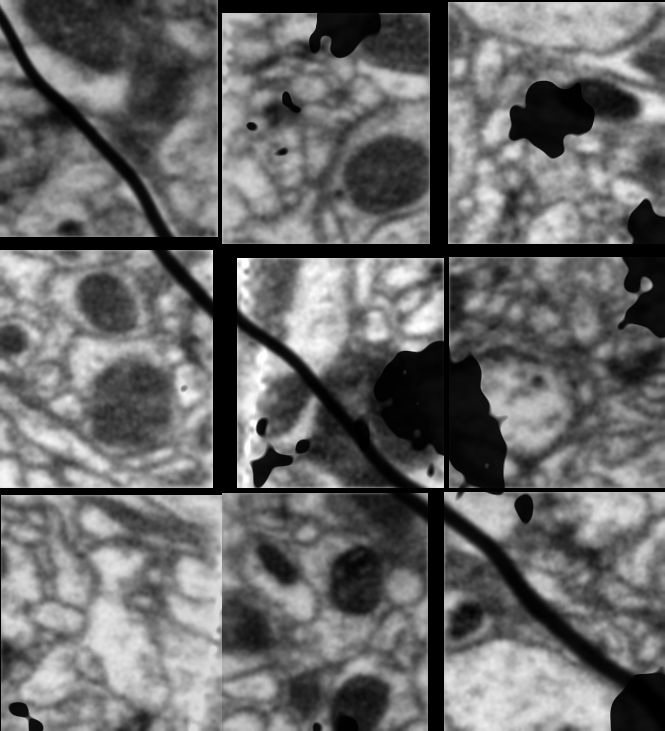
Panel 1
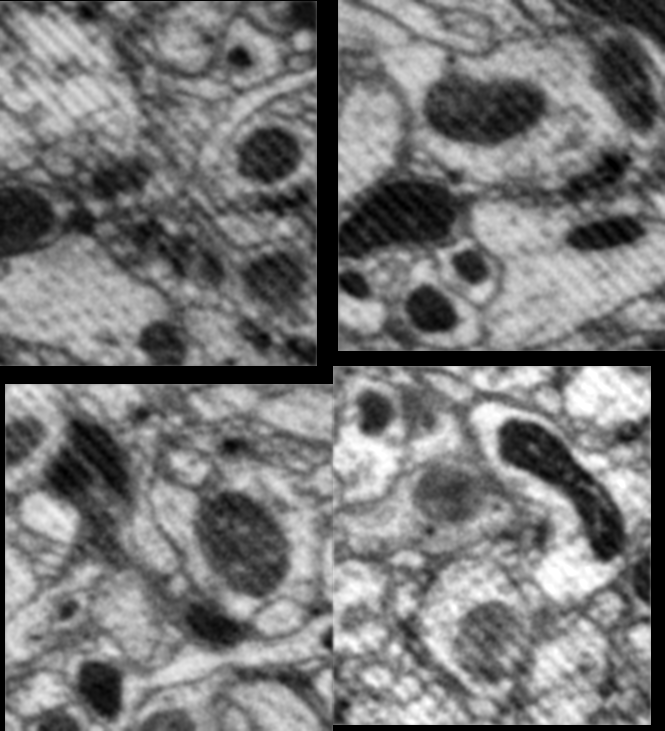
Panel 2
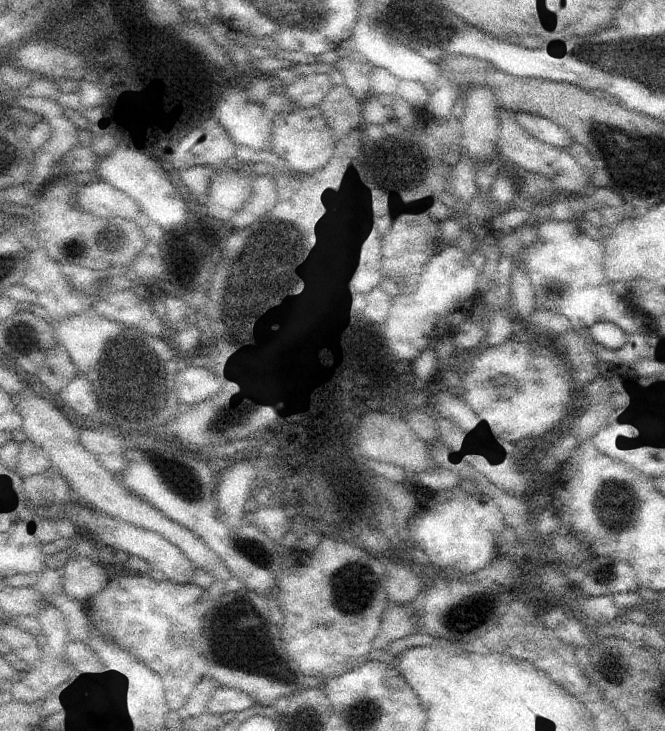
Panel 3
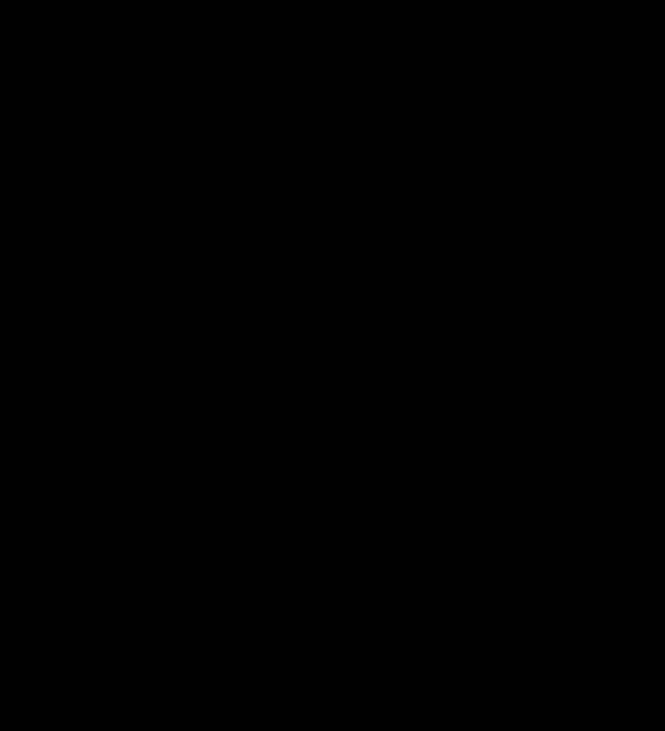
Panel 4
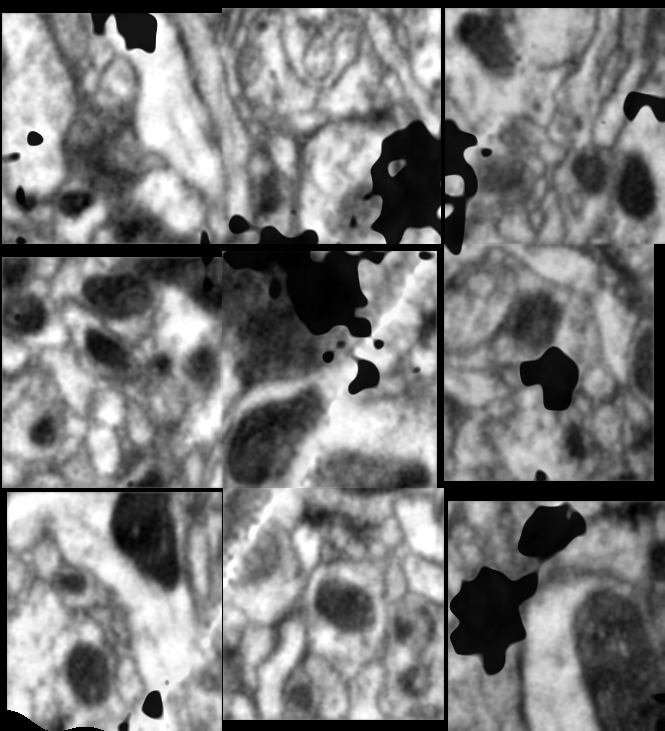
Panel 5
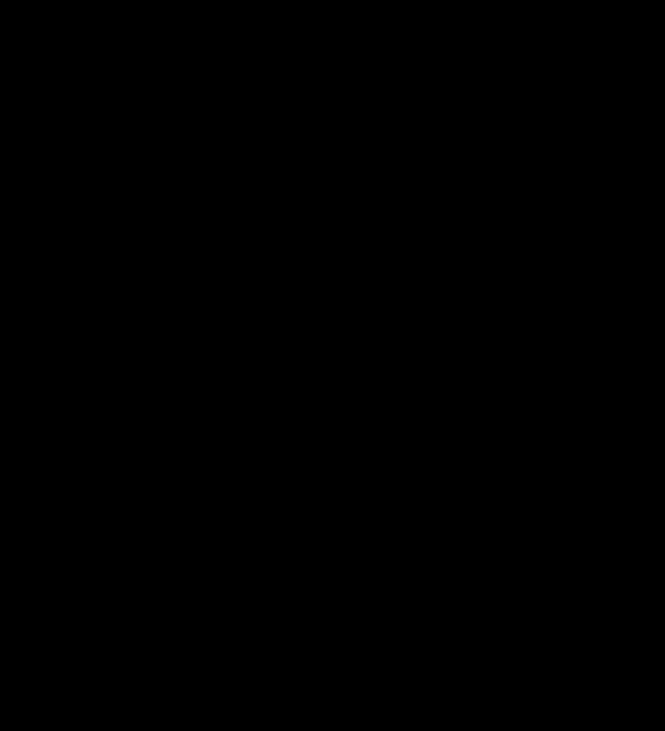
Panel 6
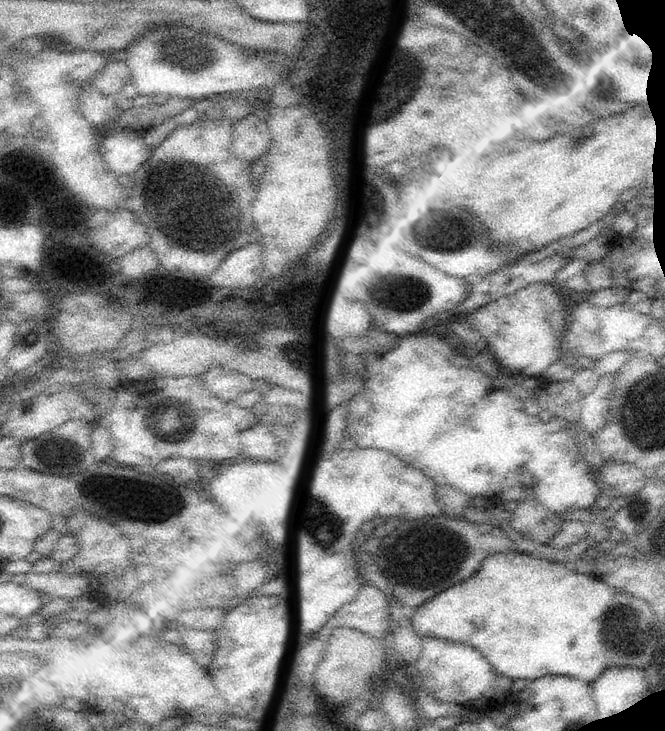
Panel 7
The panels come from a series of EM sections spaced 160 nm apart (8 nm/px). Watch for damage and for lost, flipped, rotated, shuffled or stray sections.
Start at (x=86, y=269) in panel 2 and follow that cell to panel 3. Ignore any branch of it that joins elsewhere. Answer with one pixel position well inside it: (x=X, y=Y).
(x=499, y=718)

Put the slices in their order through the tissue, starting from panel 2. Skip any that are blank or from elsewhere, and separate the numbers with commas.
2, 7, 3, 1, 5

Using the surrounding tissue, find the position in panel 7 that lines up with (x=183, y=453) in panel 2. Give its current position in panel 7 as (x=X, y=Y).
(x=97, y=143)

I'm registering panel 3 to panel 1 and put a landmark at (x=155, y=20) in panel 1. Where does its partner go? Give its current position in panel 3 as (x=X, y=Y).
(x=166, y=13)

